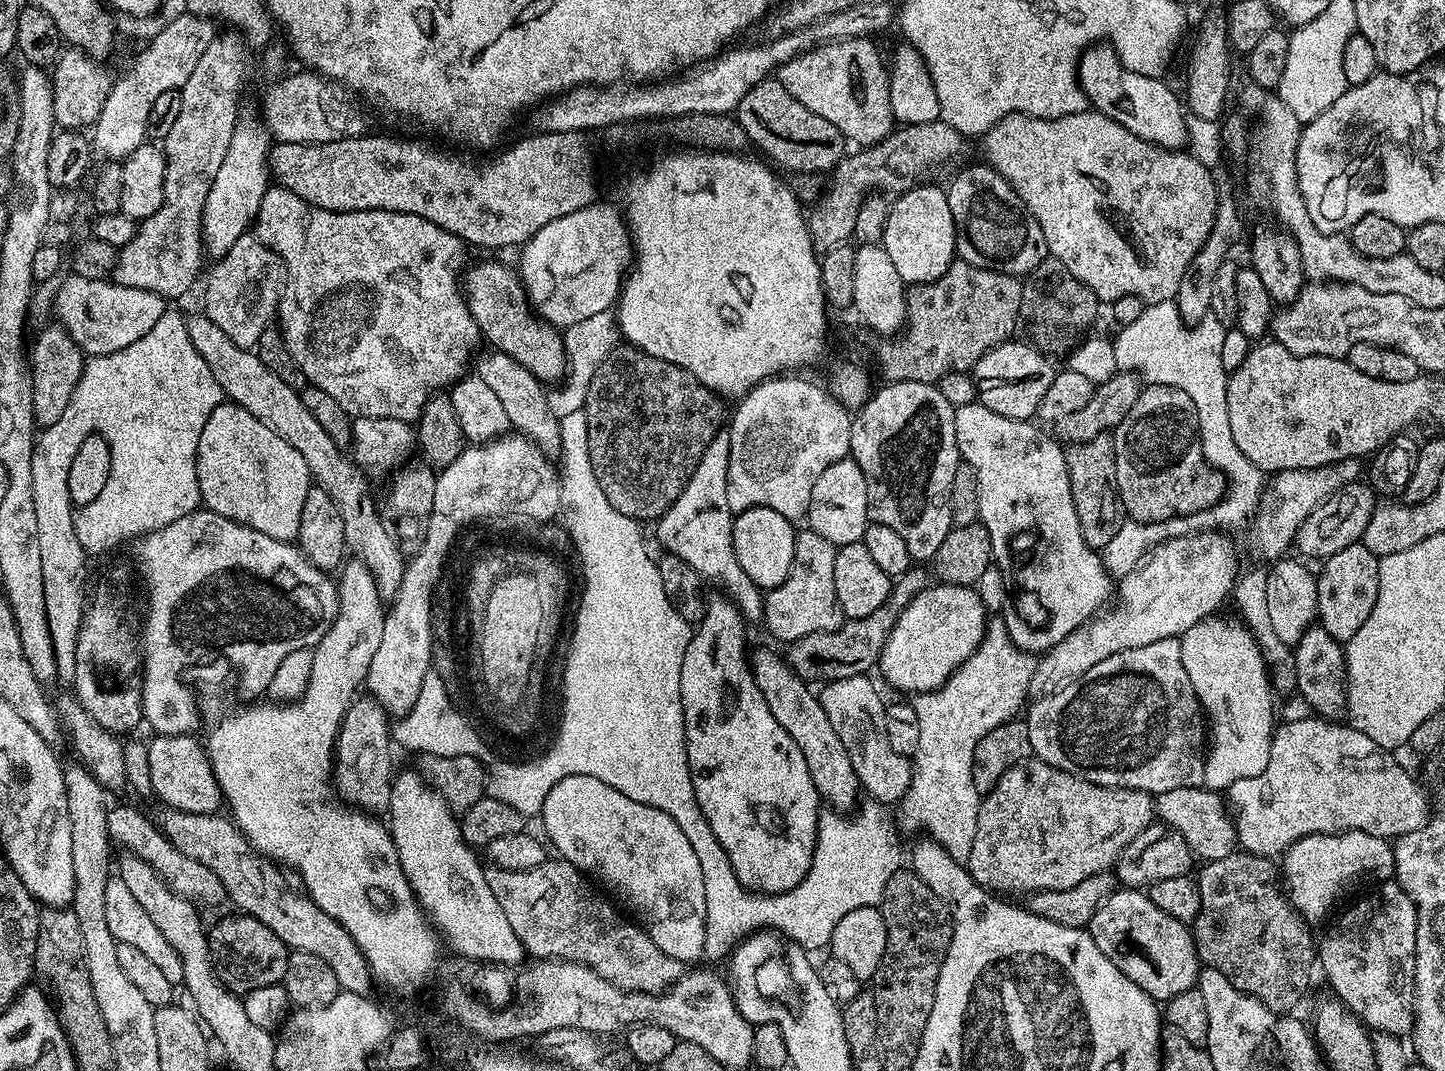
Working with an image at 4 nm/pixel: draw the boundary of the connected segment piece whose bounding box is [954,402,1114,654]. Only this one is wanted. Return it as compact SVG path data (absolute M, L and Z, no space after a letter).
M979 402L956 409L954 418L956 443L960 447L962 460L972 464L977 472L979 523L989 532L992 560L1012 591L1010 603L1002 616L1003 627L1008 639L1020 651L1043 654L1062 642L1066 634L1088 623L1109 603L1114 592L1114 580L1104 567L1101 553L1089 548L1082 538L1074 498L1070 494L1065 449L1049 433L1048 437L1042 429L1033 426L1027 420L1002 418L1002 414L994 414L994 410Z

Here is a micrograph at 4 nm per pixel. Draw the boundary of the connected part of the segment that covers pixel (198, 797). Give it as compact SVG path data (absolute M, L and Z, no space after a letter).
M153 735L147 741L150 754L150 782L153 793L165 800L168 808L176 808L179 812L190 814L206 814L216 812L222 804L220 787L212 764L203 743L195 739L195 735L161 736Z

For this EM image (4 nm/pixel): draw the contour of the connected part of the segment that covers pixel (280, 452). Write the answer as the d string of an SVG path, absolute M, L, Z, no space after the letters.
M221 402L214 410L214 414L210 414L210 418L206 418L206 426L202 426L202 434L198 438L198 446L196 447L196 473L198 474L200 499L207 511L230 518L239 524L245 524L247 528L258 530L275 540L292 542L299 537L302 506L306 506L310 487L310 473L306 466L306 458L302 454L298 454L298 450L294 450L294 446L290 446L290 442L286 442L286 438L274 434L274 430L270 430L270 426L262 426L262 422L258 422L258 418L254 418L254 414L250 414L250 410L231 402Z

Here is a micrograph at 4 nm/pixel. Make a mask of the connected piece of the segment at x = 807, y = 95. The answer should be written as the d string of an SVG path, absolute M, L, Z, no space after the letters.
M867 36L850 38L849 40L831 40L829 44L819 44L800 56L795 56L778 70L780 85L786 94L798 98L806 110L814 110L814 114L826 118L826 122L834 122L845 141L856 143L856 146L867 146L882 142L897 127L898 121L892 112L890 100L889 65L880 57L876 49L875 39Z

